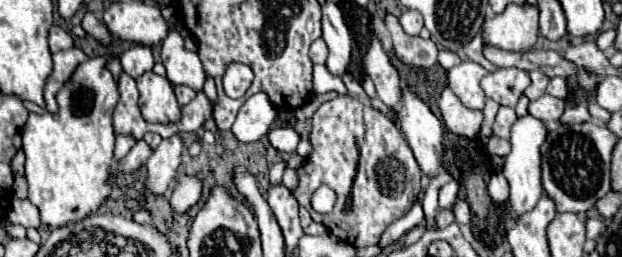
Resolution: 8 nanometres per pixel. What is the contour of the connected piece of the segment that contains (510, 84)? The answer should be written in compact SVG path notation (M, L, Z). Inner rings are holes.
M498 67L482 79L482 89L486 97L498 101L500 105L516 107L520 95L530 85L530 77L526 71L516 67Z

